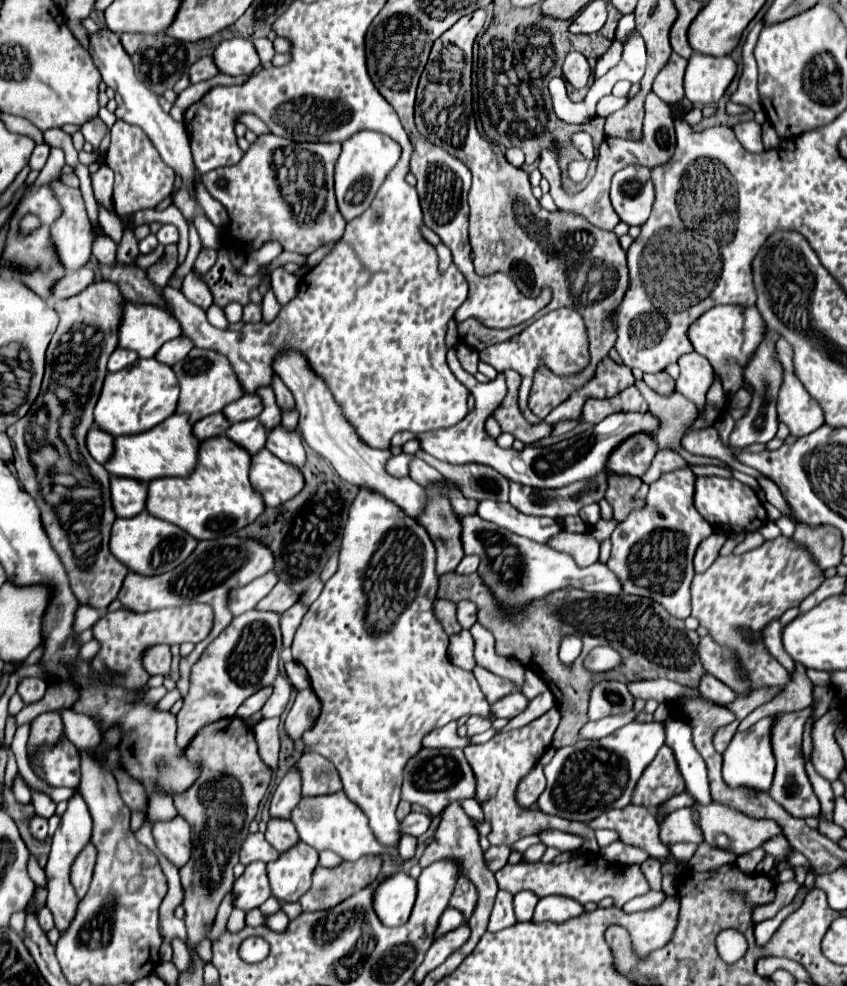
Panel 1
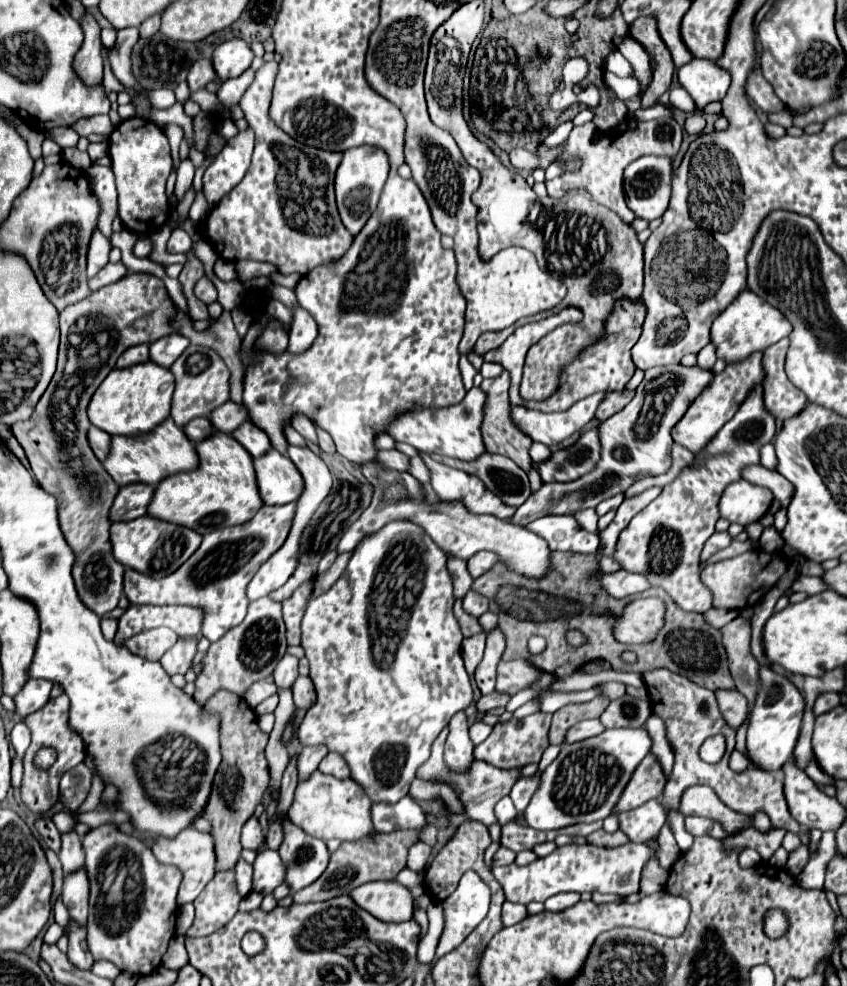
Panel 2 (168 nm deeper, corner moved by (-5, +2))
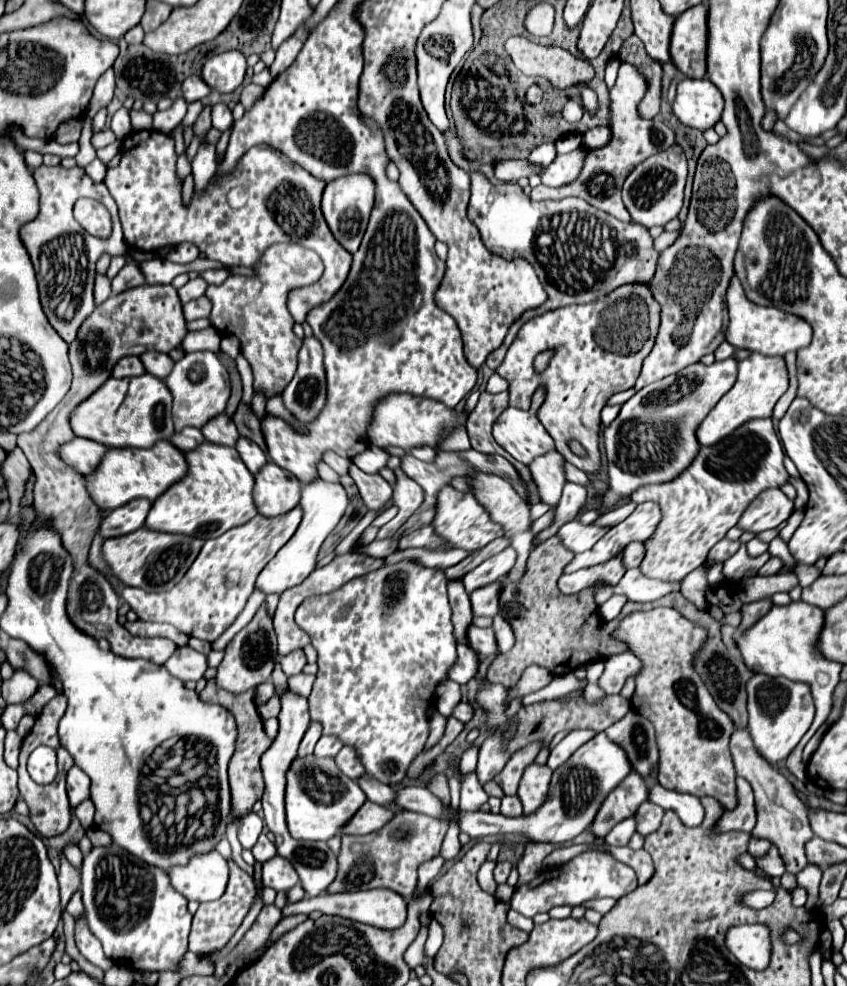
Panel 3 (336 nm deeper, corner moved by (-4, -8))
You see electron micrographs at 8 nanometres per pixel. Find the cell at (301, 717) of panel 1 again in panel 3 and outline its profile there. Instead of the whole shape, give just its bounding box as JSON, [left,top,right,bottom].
[288,674,314,698]

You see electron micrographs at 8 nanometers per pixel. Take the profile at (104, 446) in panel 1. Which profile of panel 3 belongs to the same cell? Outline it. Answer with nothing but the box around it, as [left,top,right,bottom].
[60,438,106,474]

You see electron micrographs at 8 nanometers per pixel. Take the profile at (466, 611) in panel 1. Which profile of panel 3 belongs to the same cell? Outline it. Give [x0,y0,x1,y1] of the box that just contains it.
[470,582,502,618]

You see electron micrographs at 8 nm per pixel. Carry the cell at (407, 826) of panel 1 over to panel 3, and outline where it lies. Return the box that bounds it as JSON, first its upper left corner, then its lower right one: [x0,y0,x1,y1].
[344,800,396,834]

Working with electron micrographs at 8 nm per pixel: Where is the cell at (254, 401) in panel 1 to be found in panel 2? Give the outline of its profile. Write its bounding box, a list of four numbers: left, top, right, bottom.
[209,400,247,434]

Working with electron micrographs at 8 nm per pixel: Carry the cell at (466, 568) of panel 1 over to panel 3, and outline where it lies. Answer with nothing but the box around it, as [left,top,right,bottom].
[462,548,516,594]

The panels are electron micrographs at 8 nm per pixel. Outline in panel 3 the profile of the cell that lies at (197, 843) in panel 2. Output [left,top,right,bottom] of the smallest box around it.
[168,850,228,902]

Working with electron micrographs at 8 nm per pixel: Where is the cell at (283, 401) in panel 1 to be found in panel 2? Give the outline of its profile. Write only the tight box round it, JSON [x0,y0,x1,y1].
[291,414,317,444]

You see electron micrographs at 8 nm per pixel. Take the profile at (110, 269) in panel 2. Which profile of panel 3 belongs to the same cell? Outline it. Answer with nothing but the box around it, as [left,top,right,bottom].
[112,264,146,294]

